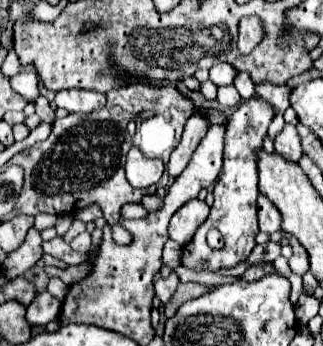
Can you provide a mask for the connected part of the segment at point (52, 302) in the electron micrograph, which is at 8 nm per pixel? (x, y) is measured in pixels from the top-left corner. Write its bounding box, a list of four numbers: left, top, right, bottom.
[26,292,62,328]

